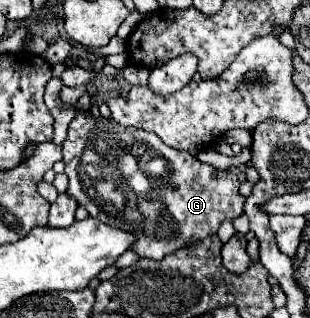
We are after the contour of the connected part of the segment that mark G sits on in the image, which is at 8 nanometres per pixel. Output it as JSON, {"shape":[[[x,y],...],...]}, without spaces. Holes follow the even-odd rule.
{"shape":[[[112,123],[112,127],[68,127],[62,149],[70,179],[68,195],[76,197],[78,205],[86,207],[92,217],[134,233],[138,243],[132,249],[140,257],[164,259],[182,247],[214,235],[222,221],[244,213],[242,205],[246,197],[238,193],[240,181],[232,171],[220,171],[200,163],[188,151],[164,145],[154,133],[128,129],[118,123]],[[98,133],[100,139],[102,133],[108,139],[104,141],[104,153],[102,141],[98,145]],[[154,157],[162,157],[170,165],[170,173],[164,179],[146,173],[146,163]]]}

